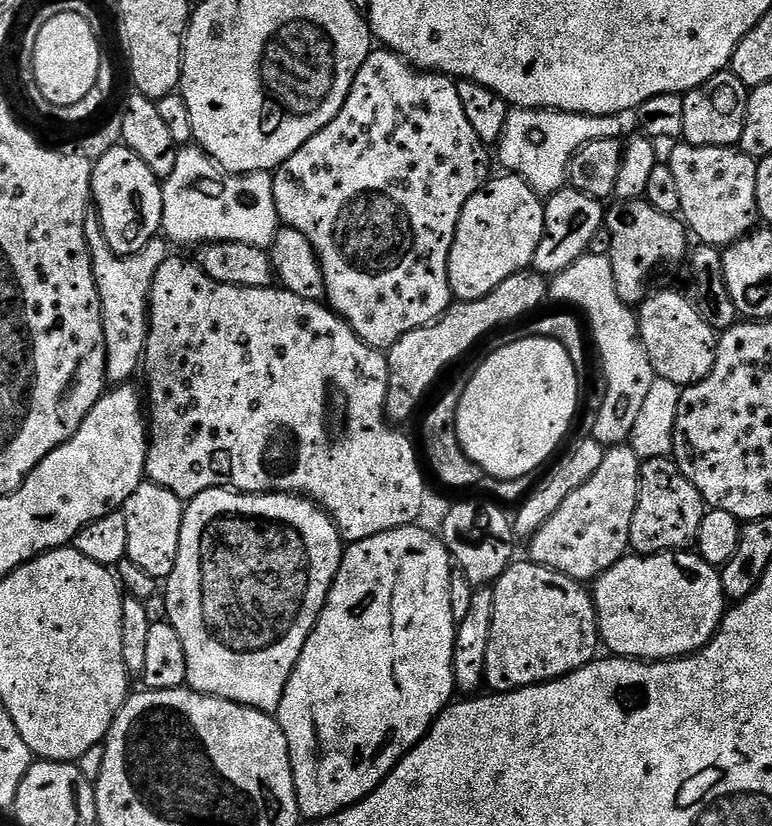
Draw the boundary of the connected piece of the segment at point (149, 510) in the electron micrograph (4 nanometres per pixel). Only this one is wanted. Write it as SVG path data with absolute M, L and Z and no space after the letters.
M151 482L140 484L124 503L122 511L126 518L128 559L142 566L142 570L146 570L146 574L150 574L157 582L167 581L176 565L185 507L185 501Z

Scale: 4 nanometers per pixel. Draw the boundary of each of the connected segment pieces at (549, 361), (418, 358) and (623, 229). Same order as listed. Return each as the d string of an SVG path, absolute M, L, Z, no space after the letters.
M529 334L525 340L504 344L497 352L490 353L456 401L458 442L466 450L466 458L479 466L485 477L493 476L496 482L532 476L535 468L543 469L557 455L556 447L565 443L564 435L576 416L576 403L580 400L580 380L576 376L578 369L570 354L566 354L566 346L545 336Z
M525 270L506 278L490 294L486 294L477 300L465 300L453 303L452 307L433 324L427 324L424 328L410 330L410 334L402 334L402 338L391 348L387 349L388 358L388 407L386 416L389 421L408 420L416 412L416 407L424 400L424 395L432 388L432 383L443 374L444 368L448 368L459 356L464 356L487 332L495 330L499 324L508 324L511 320L520 320L523 316L531 314L535 308L540 308L550 296L549 277L535 270Z
M645 199L616 202L613 205L606 212L606 227L611 235L611 247L607 257L614 266L614 286L618 290L618 298L622 298L624 304L639 306L657 291L656 280L666 279L668 272L674 271L679 264L681 267L687 261L690 255L690 236L685 225L676 216L667 216L654 210L654 206L650 206Z

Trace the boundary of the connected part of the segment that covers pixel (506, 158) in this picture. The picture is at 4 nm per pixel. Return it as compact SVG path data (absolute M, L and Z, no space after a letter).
M512 108L506 118L506 130L498 145L500 164L505 173L521 176L541 198L552 196L569 183L568 167L576 152L591 140L623 137L629 117L583 116L577 112L553 112L538 108Z

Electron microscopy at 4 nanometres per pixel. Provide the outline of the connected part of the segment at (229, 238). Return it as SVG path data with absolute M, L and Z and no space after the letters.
M184 146L177 151L174 170L163 181L162 232L173 245L217 244L218 242L246 242L246 246L271 249L276 233L282 225L274 206L272 176L267 172L250 172L247 176L234 176L218 167L199 146Z

